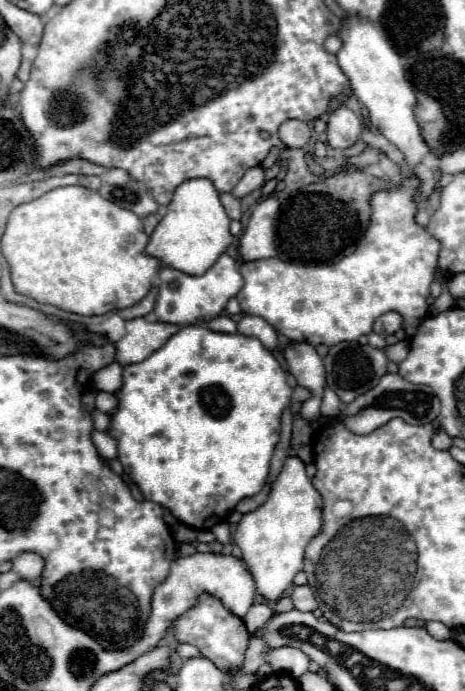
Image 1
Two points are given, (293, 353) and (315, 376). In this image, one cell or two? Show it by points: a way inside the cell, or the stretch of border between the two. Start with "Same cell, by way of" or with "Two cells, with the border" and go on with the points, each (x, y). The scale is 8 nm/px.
Same cell, by way of (304, 363)

